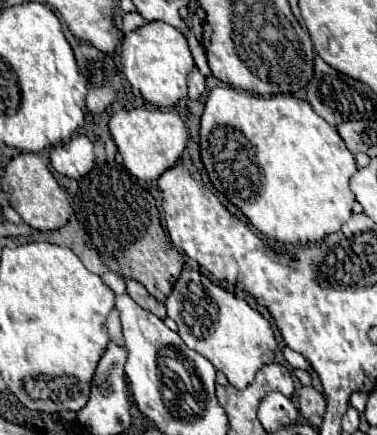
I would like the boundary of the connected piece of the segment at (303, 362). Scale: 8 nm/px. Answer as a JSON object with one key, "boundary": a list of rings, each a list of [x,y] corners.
{"boundary":[[[284,348],[284,358],[288,360],[288,364],[292,366],[292,368],[302,368],[302,370],[308,370],[308,372],[312,372],[312,366],[310,366],[310,362],[302,356],[302,354],[298,354],[298,352],[294,352],[294,350],[290,350],[290,348]]]}

